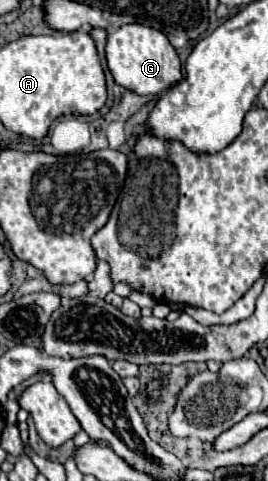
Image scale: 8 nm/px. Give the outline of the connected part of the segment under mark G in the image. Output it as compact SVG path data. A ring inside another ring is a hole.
M125 24L107 38L107 66L113 80L135 94L161 94L181 80L181 62L167 36L143 24Z

